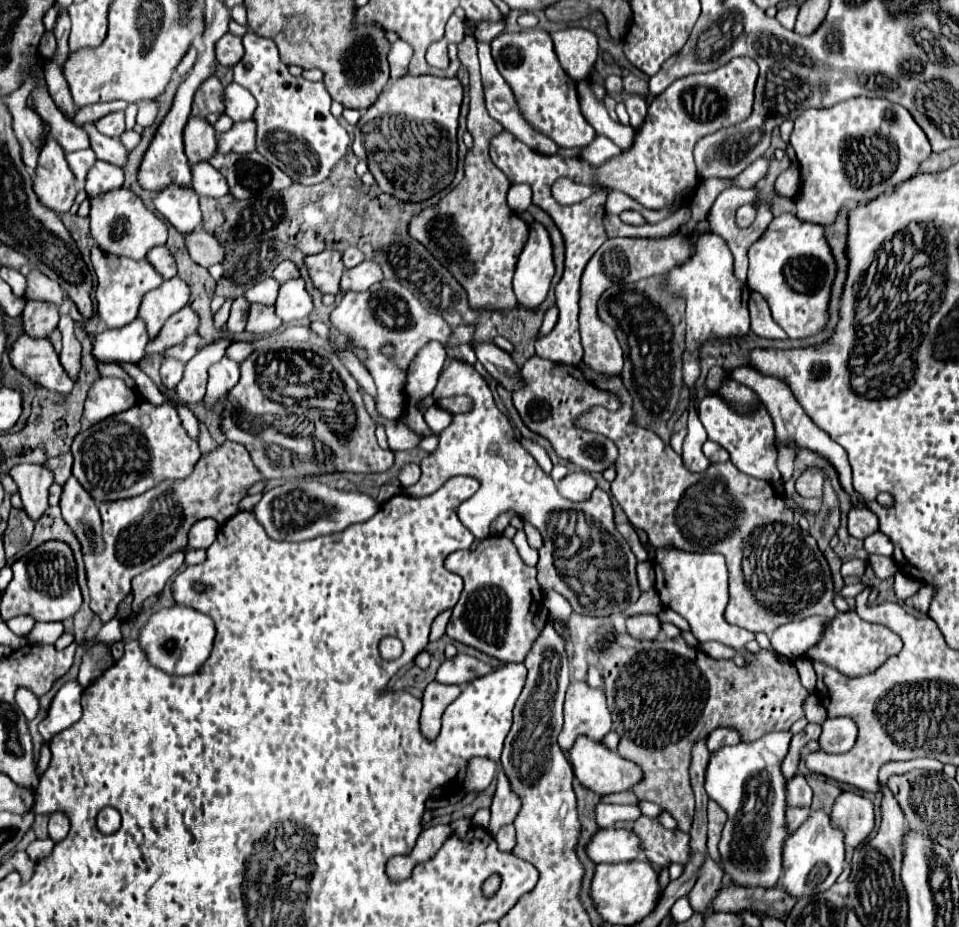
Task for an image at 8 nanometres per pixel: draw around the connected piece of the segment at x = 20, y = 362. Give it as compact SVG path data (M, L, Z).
M19 335L9 351L11 365L35 385L49 391L71 391L73 379L65 373L49 337Z

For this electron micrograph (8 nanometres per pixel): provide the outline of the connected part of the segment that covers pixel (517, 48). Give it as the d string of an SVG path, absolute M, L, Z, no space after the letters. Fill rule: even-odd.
M529 29L521 33L503 33L491 41L491 49L495 65L503 79L511 85L517 107L529 125L553 139L559 147L585 147L593 141L595 129L581 113L577 87L575 83L571 85L569 75L561 69L547 31Z

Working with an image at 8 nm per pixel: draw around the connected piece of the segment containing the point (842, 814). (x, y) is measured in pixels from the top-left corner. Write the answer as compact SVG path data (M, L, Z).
M843 791L833 803L831 825L841 829L845 835L845 845L855 849L867 839L875 825L873 803L859 793Z

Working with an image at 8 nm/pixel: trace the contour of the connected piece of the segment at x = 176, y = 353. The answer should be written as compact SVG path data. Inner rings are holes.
M197 333L189 335L181 345L175 345L173 349L167 349L165 353L161 353L161 361L165 361L165 357L177 357L177 361L187 363L199 351L199 341L201 337Z

